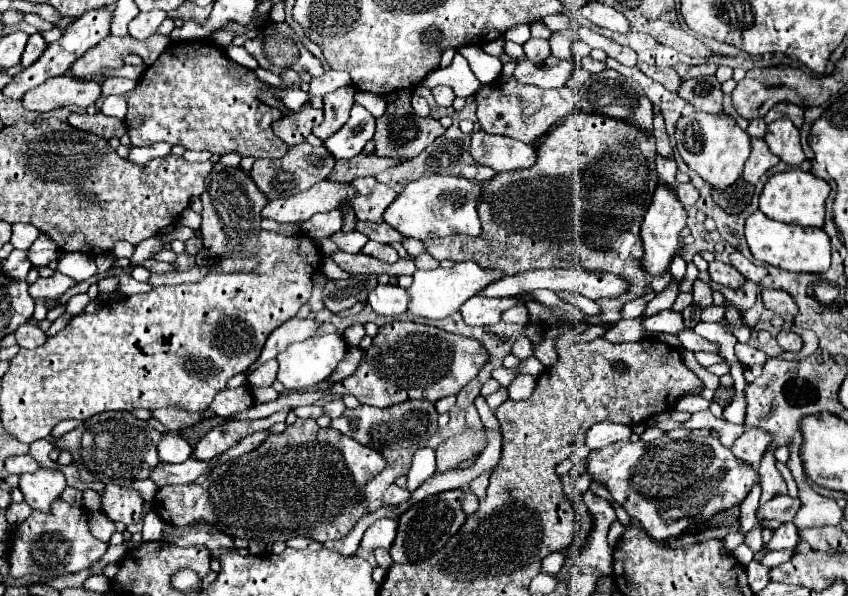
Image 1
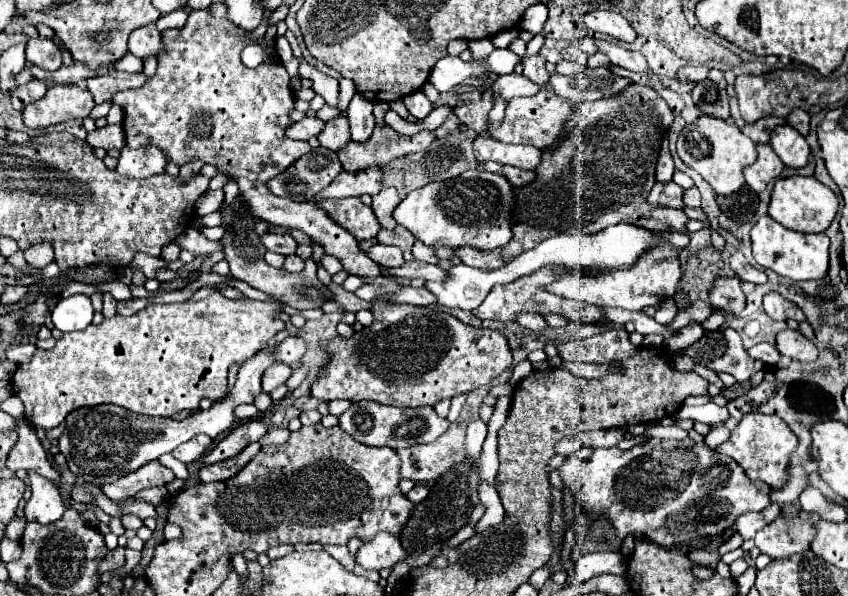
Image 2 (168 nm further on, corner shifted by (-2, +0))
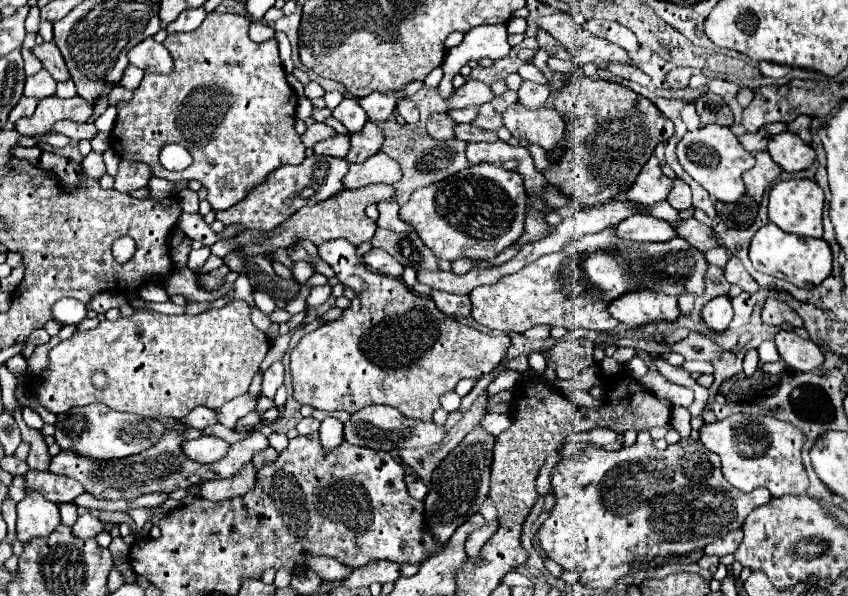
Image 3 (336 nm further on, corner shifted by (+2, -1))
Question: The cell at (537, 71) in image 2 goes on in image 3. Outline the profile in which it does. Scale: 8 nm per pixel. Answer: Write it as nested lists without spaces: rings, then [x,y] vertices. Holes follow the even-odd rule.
[[[524,80],[518,90],[518,100],[528,108],[540,108],[544,106],[546,98],[550,96],[550,88],[546,84]]]

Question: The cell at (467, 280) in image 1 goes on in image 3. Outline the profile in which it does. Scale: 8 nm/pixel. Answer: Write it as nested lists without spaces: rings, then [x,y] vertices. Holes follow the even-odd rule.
[[[630,216],[616,224],[616,238],[634,240],[634,242],[668,242],[676,238],[674,228],[666,220],[658,220],[652,216]]]

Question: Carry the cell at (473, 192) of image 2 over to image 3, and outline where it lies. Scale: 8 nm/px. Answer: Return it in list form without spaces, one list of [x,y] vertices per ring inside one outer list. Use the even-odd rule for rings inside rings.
[[[476,164],[470,166],[442,182],[418,188],[410,200],[400,208],[400,218],[408,222],[420,236],[420,240],[444,260],[456,258],[472,258],[472,260],[490,260],[504,248],[512,246],[524,230],[524,214],[526,214],[526,190],[522,184],[522,176],[518,172],[508,172],[494,164]]]

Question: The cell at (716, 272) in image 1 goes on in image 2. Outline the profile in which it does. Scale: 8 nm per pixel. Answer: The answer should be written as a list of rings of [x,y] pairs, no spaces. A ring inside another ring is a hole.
[[[736,277],[718,279],[714,283],[712,293],[710,293],[710,303],[720,311],[726,311],[730,315],[738,315],[746,307],[746,299],[740,289],[740,279],[736,279]]]

